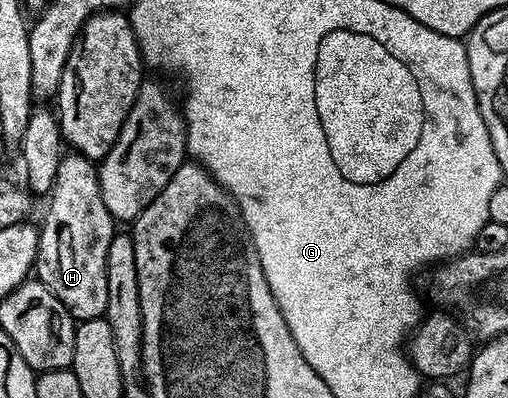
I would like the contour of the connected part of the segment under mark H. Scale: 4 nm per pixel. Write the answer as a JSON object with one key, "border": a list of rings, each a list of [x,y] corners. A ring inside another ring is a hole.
{"border":[[[64,153],[49,201],[47,215],[39,226],[34,273],[38,281],[46,284],[49,292],[65,304],[72,318],[102,318],[109,300],[105,256],[109,256],[109,244],[117,233],[117,219],[105,208],[105,200],[101,200],[96,163],[83,154]]]}

